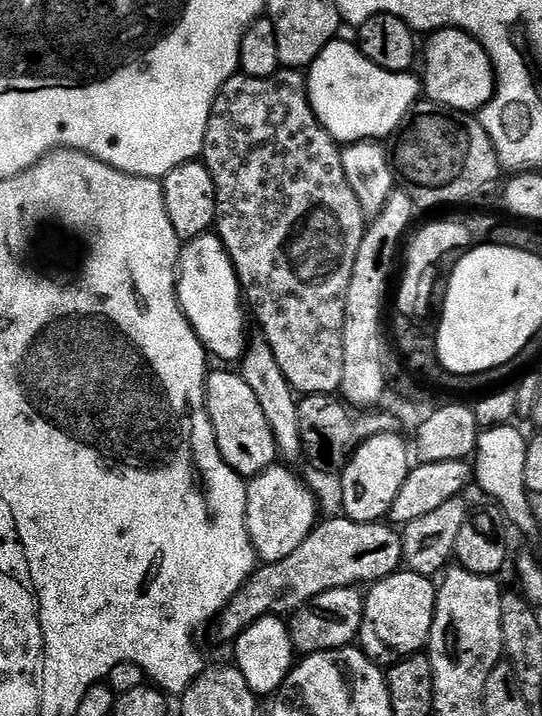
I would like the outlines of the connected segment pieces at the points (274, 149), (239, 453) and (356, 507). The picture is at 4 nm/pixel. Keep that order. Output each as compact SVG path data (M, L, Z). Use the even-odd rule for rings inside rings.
M281 67L279 72L266 78L250 78L243 74L231 76L225 80L218 90L216 100L210 110L210 122L206 126L206 138L202 162L210 170L216 187L216 223L215 235L220 237L224 248L236 267L236 277L240 280L241 293L246 294L246 304L256 315L260 323L259 331L270 342L270 350L274 350L274 358L282 374L286 374L286 382L290 382L292 391L300 396L322 394L330 396L339 393L342 386L342 329L344 329L344 299L350 286L350 274L354 274L354 258L358 258L358 246L362 246L366 217L358 206L358 198L354 198L354 190L350 190L350 182L346 182L346 170L342 170L341 145L333 140L332 135L321 126L308 100L308 82L303 71Z
M209 371L204 382L204 406L208 410L208 417L212 419L218 450L224 461L239 476L257 476L259 472L264 472L277 463L276 443L274 436L270 434L266 414L262 414L262 406L258 406L258 397L254 395L254 390L250 390L250 386L246 386L239 371Z
M383 432L357 444L356 451L348 458L339 473L340 504L344 507L343 515L354 522L374 524L383 521L388 515L402 482L406 482L410 461L410 444L396 432Z

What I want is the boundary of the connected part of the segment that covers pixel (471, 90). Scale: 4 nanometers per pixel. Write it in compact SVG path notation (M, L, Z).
M442 28L438 32L431 33L427 37L428 49L423 49L422 64L424 60L424 72L422 71L422 92L433 104L441 104L447 108L453 108L459 112L469 114L479 113L486 107L496 93L496 71L492 68L492 59L488 52L478 43L469 32L463 32L457 28Z

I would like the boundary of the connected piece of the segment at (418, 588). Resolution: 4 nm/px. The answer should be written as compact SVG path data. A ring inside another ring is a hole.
M401 570L376 581L364 597L364 613L358 637L358 647L369 660L381 666L391 666L405 656L423 653L428 646L436 609L436 589L433 577Z

